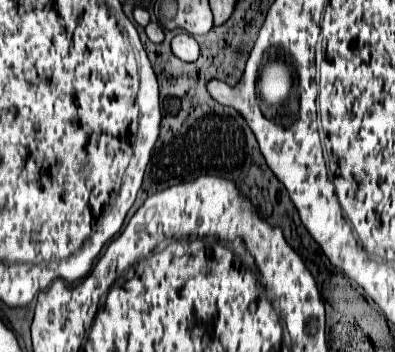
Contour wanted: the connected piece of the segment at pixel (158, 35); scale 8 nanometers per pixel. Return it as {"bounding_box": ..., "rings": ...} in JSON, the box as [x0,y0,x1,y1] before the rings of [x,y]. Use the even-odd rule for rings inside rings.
{"bounding_box":[144,23,164,43],"rings":[[[148,23],[148,25],[144,27],[144,31],[146,31],[146,37],[148,37],[152,43],[162,43],[164,31],[162,31],[162,27],[160,27],[158,23]]]}

